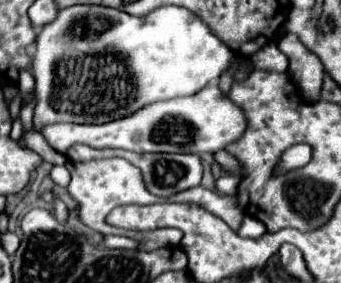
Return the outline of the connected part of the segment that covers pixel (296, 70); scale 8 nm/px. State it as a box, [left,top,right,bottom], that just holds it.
[279,33,323,103]

